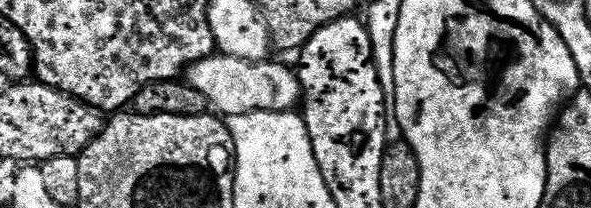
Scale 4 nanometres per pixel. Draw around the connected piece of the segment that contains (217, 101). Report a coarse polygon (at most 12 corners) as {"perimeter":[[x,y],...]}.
{"perimeter":[[214,53],[187,81],[225,117],[294,110],[297,72]]}

